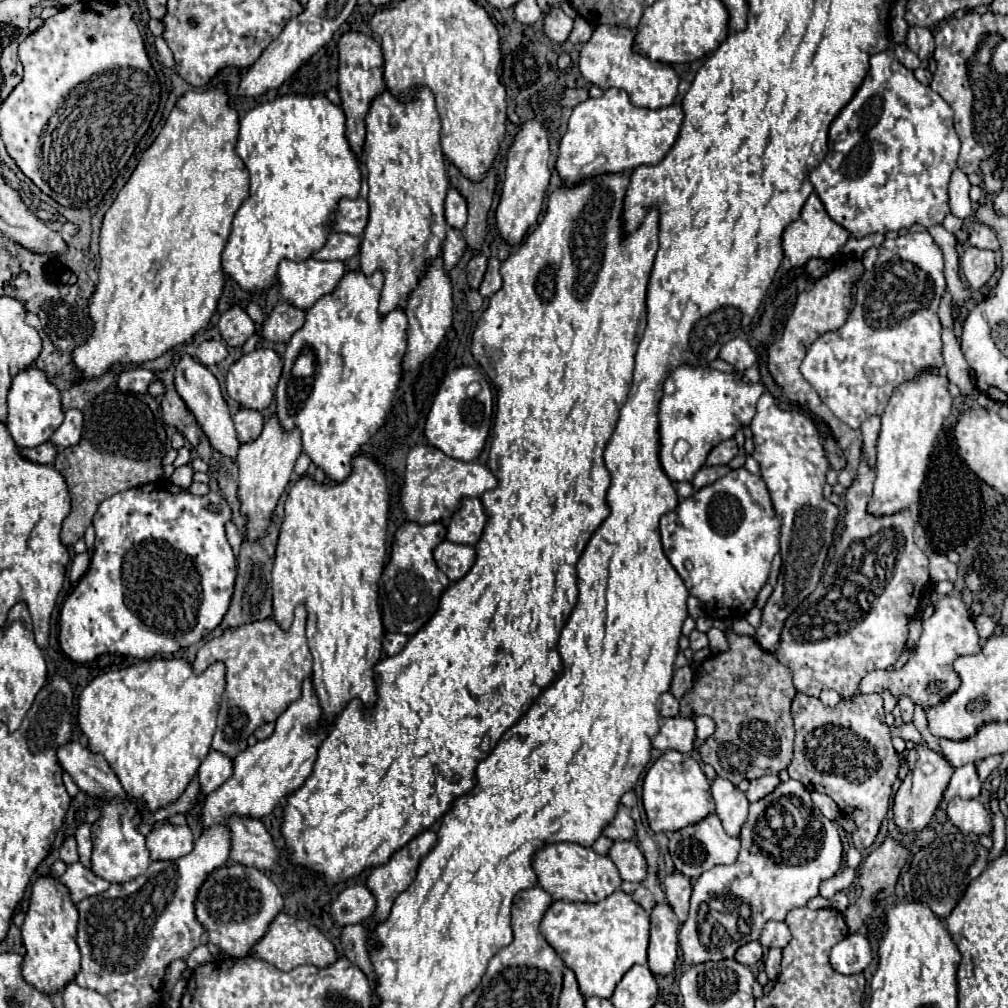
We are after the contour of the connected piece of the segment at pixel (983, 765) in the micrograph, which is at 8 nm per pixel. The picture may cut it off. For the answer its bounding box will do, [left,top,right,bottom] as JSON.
[978,755,1002,783]

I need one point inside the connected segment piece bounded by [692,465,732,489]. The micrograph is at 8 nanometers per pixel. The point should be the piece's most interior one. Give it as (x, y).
(706, 475)

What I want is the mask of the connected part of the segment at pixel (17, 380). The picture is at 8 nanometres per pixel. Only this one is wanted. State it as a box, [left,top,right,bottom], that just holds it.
[6,365,64,449]

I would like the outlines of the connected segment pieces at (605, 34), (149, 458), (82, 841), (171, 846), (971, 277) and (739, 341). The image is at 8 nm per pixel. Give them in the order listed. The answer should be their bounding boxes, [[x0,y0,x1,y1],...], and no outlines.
[[580,25,678,109],[54,389,166,545],[76,825,92,867],[146,825,194,861],[960,245,996,289],[720,337,756,371]]

